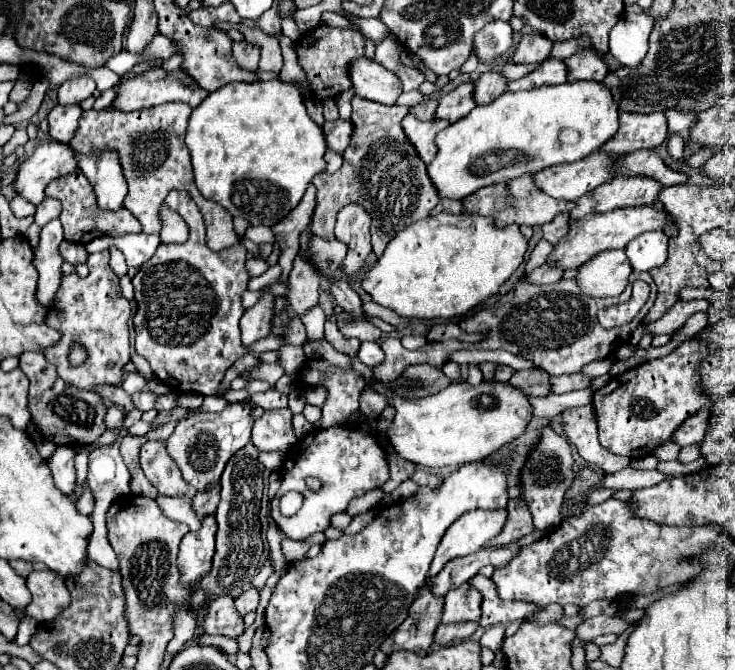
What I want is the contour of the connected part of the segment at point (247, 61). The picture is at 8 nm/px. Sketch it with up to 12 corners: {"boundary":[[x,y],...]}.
{"boundary":[[233,42],[233,56],[245,70],[257,70],[261,48]]}

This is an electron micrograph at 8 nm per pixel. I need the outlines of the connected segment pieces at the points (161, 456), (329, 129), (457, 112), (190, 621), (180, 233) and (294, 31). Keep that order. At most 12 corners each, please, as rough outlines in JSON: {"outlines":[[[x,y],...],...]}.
{"outlines":[[[163,440],[141,446],[141,470],[163,496],[197,490],[165,452]],[[349,120],[325,122],[327,148],[343,154],[353,126]],[[475,82],[439,98],[437,118],[457,122],[475,106]],[[193,612],[175,616],[175,636],[167,652],[177,654],[195,636]],[[161,206],[165,244],[189,240],[187,222],[167,206]],[[291,17],[281,21],[283,35],[297,42],[299,29]]]}

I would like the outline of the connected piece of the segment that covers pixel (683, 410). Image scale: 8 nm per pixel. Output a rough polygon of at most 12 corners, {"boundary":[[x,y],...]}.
{"boundary":[[703,342],[613,376],[593,394],[601,446],[643,458],[699,394]]}

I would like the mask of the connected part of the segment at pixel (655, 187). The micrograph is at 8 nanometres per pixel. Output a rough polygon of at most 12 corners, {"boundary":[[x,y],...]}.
{"boundary":[[619,176],[577,200],[571,218],[649,206],[663,186]]}

